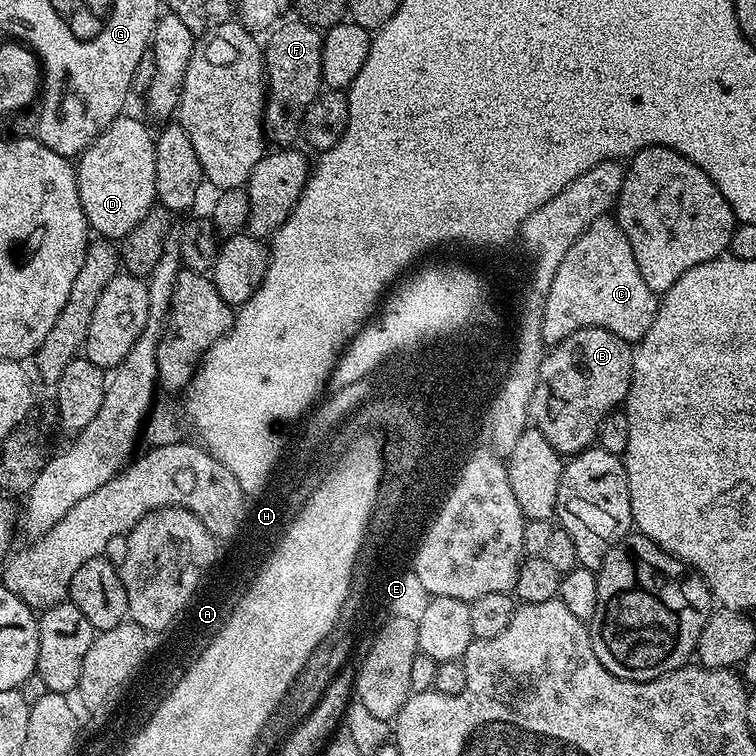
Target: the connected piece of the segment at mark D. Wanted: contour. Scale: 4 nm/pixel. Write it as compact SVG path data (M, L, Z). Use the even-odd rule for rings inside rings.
M122 114L114 122L110 122L108 128L100 131L100 135L91 144L89 148L85 148L78 157L78 163L75 165L76 181L78 182L78 194L82 202L82 210L88 219L88 227L97 237L107 238L113 242L118 242L123 235L130 234L130 230L134 230L134 226L138 226L138 222L142 222L142 218L146 218L146 214L157 203L156 198L156 136L151 132L146 125L140 120L135 120L134 117L128 114Z

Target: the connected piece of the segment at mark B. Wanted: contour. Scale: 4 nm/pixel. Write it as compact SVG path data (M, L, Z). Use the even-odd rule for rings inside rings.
M580 328L574 334L567 336L561 344L555 345L551 349L554 354L566 354L568 366L562 366L560 376L556 378L556 386L560 386L562 392L572 392L576 398L564 398L564 400L576 400L584 402L580 408L576 408L574 414L580 416L570 416L570 428L560 432L558 430L558 442L550 442L554 450L561 454L575 454L593 447L596 435L594 435L594 420L592 414L598 414L604 408L619 409L623 405L624 399L628 396L630 382L632 381L632 354L634 348L631 343L618 334L614 334L605 328Z

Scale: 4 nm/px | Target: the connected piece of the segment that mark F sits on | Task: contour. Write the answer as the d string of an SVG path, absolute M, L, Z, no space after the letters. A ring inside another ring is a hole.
M299 18L289 24L281 23L271 29L268 44L263 45L266 99L264 101L264 135L276 146L292 146L302 132L304 115L322 91L322 46L321 29L313 28Z

